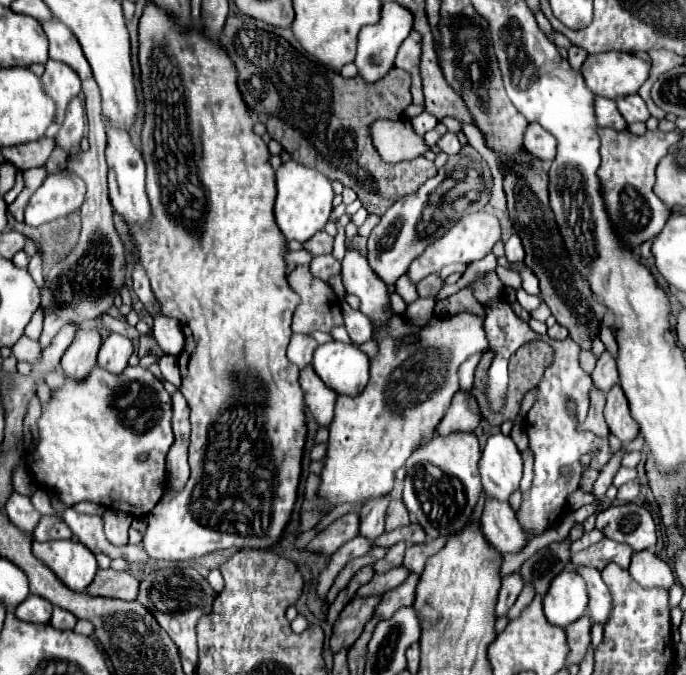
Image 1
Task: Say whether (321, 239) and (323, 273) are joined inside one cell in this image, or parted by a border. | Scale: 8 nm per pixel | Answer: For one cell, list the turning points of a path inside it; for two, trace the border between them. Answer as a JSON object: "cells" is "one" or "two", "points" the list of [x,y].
{"cells":"two","points":[[312,256],[332,254]]}

